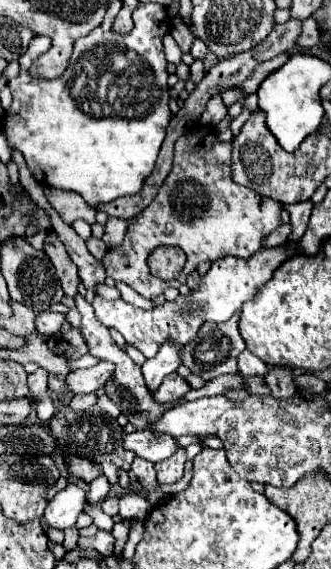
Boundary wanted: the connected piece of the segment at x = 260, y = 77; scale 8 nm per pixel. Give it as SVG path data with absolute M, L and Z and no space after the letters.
M283 52L283 54L279 54L279 56L275 56L275 58L271 58L271 60L267 60L267 62L263 62L263 64L259 64L259 68L255 68L255 72L241 84L241 88L245 90L245 94L251 94L251 92L255 92L257 88L259 88L259 84L271 74L271 72L275 72L277 68L281 68L285 62L289 60L289 54L287 52Z

